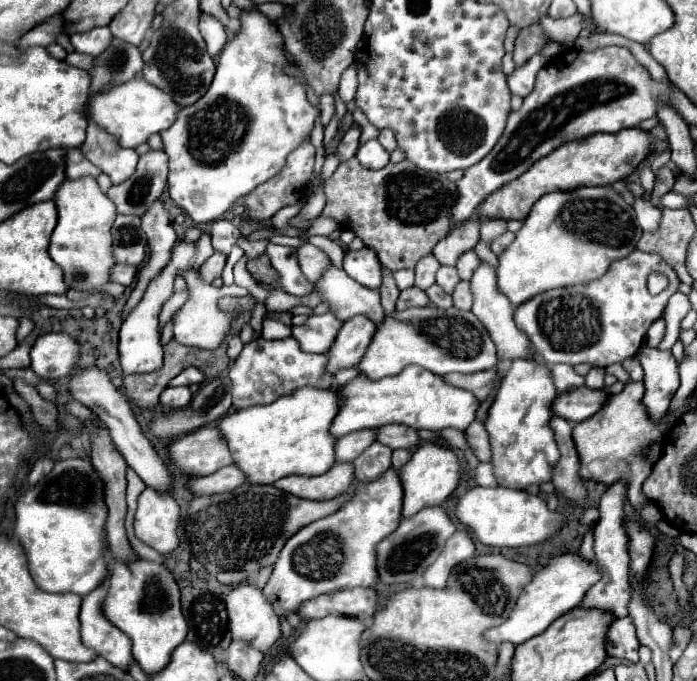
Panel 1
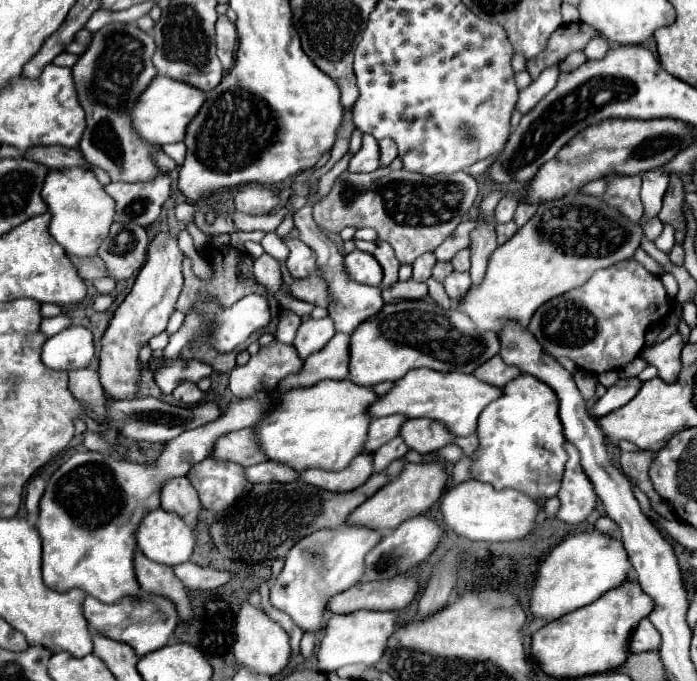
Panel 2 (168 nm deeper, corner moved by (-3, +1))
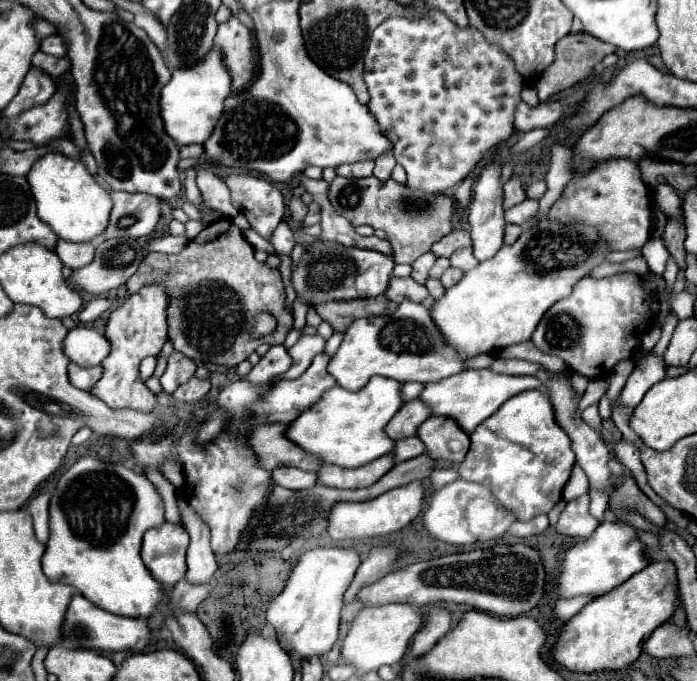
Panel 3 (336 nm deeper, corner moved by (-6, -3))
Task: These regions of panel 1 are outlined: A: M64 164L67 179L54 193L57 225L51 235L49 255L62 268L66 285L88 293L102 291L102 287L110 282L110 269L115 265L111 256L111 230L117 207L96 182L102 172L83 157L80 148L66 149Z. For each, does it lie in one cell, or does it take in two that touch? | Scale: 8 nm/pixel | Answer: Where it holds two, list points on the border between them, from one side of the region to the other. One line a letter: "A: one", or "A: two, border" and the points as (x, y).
A: two, border (67, 178), (84, 175), (96, 178)

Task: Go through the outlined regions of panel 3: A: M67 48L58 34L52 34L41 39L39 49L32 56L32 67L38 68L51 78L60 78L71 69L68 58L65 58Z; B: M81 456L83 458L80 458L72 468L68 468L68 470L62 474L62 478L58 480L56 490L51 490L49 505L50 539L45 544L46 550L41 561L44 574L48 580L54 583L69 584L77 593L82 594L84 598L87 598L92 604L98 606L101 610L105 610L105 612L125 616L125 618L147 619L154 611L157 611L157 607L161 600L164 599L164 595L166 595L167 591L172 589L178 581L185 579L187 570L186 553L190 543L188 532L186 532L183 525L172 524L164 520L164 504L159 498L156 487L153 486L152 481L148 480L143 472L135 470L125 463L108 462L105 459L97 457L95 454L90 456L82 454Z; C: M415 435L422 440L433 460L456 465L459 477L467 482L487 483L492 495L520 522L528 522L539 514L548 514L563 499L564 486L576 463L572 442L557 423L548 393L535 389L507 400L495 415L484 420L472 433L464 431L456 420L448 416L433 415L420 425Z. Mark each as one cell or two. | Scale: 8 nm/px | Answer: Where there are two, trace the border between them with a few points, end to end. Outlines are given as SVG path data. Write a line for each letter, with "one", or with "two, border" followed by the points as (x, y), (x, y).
A: two, border (38, 49), (51, 55), (64, 58)
B: two, border (164, 520), (160, 525), (148, 529), (143, 534), (140, 557), (149, 573), (166, 591)
C: two, border (469, 433), (469, 449), (463, 459), (455, 464)

